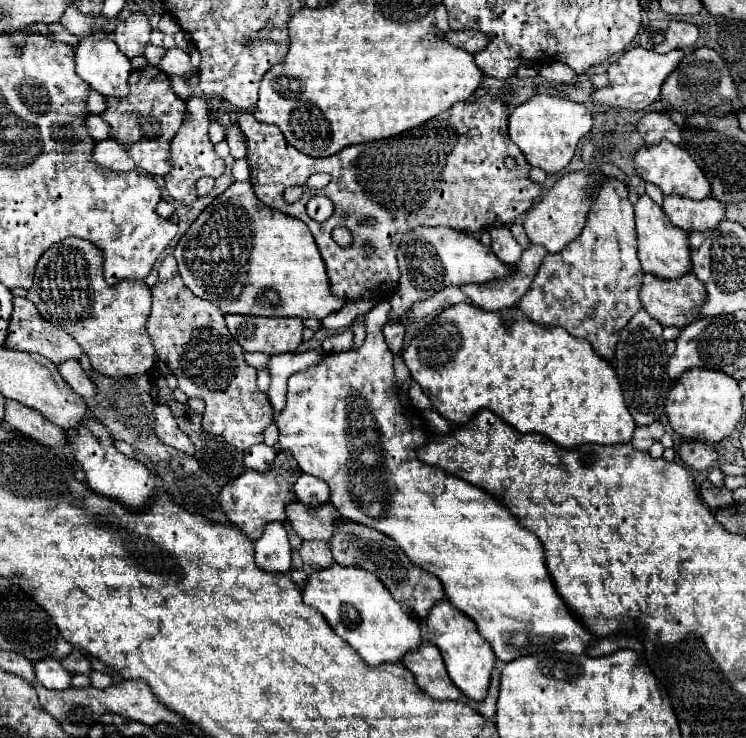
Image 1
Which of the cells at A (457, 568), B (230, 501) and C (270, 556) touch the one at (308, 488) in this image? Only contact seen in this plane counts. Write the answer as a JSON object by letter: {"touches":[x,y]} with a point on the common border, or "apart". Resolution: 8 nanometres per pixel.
{"A":{"touches":[321,480]},"B":{"touches":[294,486]},"C":"apart"}

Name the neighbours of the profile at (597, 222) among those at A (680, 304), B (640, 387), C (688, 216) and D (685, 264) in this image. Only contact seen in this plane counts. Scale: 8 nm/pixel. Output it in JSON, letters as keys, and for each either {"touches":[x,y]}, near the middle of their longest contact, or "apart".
{"A":{"touches":[639,291]},"B":{"touches":[621,331]},"C":"apart","D":{"touches":[636,240]}}

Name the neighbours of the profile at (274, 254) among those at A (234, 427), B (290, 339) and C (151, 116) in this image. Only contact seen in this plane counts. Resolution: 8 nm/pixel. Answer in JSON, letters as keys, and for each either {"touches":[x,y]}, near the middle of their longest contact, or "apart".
{"A":{"touches":[199,297]},"B":{"touches":[264,315]},"C":"apart"}

